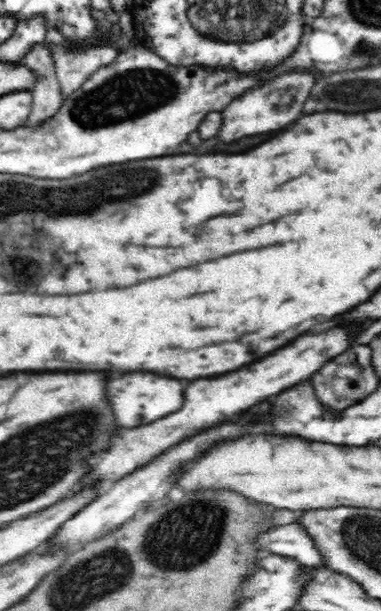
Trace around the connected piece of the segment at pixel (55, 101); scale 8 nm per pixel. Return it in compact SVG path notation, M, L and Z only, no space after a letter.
M43 43L35 44L25 53L22 64L26 65L35 77L31 89L33 103L29 121L35 121L35 125L39 125L47 117L51 117L51 113L55 113L63 101L61 85L55 75L54 57Z

